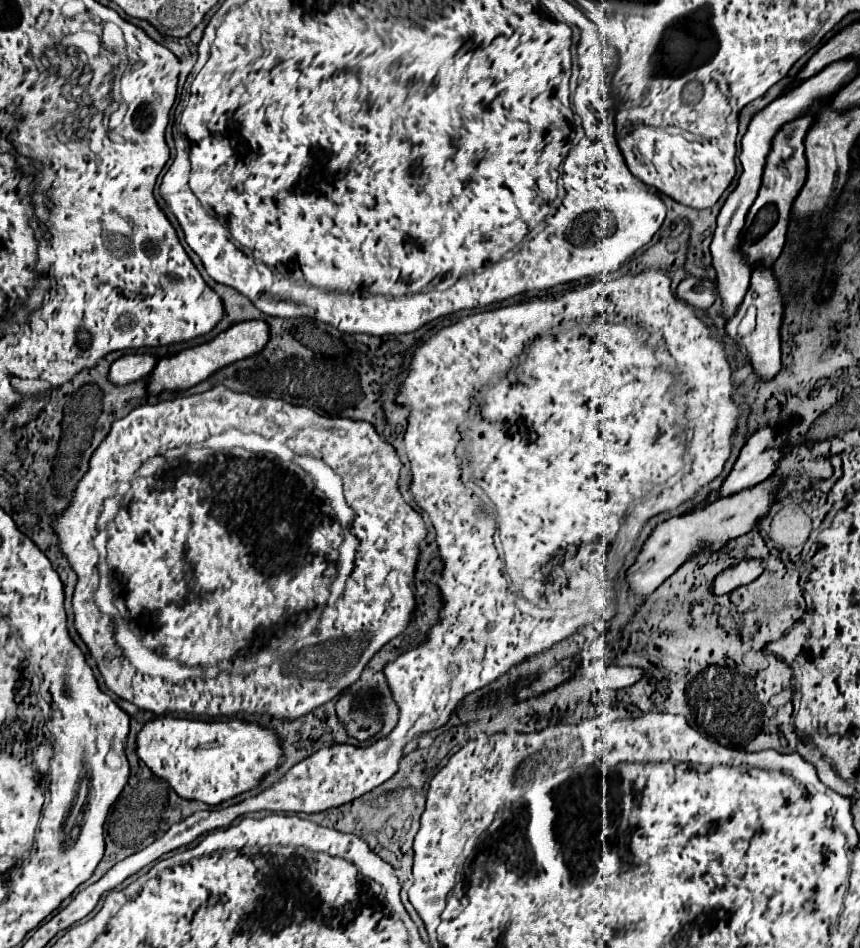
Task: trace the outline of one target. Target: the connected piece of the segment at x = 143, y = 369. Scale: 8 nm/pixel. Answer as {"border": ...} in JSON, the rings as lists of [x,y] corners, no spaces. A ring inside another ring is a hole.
{"border":[[[149,354],[121,356],[109,368],[109,382],[115,386],[127,386],[131,382],[137,382],[153,370],[155,362],[157,362],[157,358],[153,358]]]}

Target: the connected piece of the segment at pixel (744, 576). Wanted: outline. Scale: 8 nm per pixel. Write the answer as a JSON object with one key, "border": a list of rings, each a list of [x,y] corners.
{"border":[[[741,560],[733,568],[729,568],[717,576],[717,580],[713,584],[713,592],[715,594],[727,594],[727,592],[731,592],[743,584],[753,582],[761,572],[763,572],[761,560]]]}

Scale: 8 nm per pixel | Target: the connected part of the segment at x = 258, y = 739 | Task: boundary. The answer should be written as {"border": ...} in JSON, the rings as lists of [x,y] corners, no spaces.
{"border":[[[171,715],[159,716],[153,719],[153,722],[145,724],[143,730],[137,734],[137,752],[139,758],[153,770],[153,774],[165,778],[181,798],[199,800],[209,806],[215,806],[223,800],[251,790],[269,770],[281,764],[281,748],[277,734],[243,720],[203,722],[189,718],[171,718]]]}

